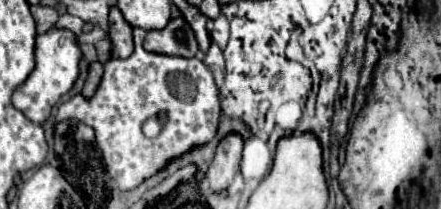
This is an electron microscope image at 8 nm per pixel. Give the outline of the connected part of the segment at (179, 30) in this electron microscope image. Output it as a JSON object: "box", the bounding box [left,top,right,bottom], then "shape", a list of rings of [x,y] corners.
{"box":[143,18,199,58],"shape":[[[185,18],[169,20],[169,24],[163,30],[149,30],[143,46],[147,52],[183,58],[191,58],[199,50],[195,34]]]}

